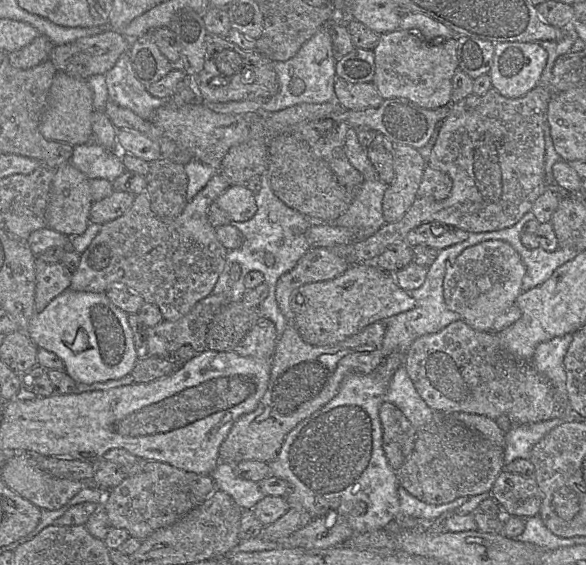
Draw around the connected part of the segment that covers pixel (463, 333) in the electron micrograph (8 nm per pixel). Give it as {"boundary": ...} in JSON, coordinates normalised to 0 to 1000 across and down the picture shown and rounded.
{"boundary":[[[788,566],[768,572],[746,589],[722,593],[712,598],[693,621],[688,646],[693,651],[696,664],[701,669],[713,697],[742,729],[812,733],[833,738],[834,742],[840,742],[843,745],[855,735],[865,735],[874,747],[874,754],[918,749],[954,740],[954,717],[951,717],[945,708],[940,681],[937,674],[910,650],[906,641],[889,641],[872,632],[860,619],[855,604],[846,589],[814,586],[804,581]]]}

